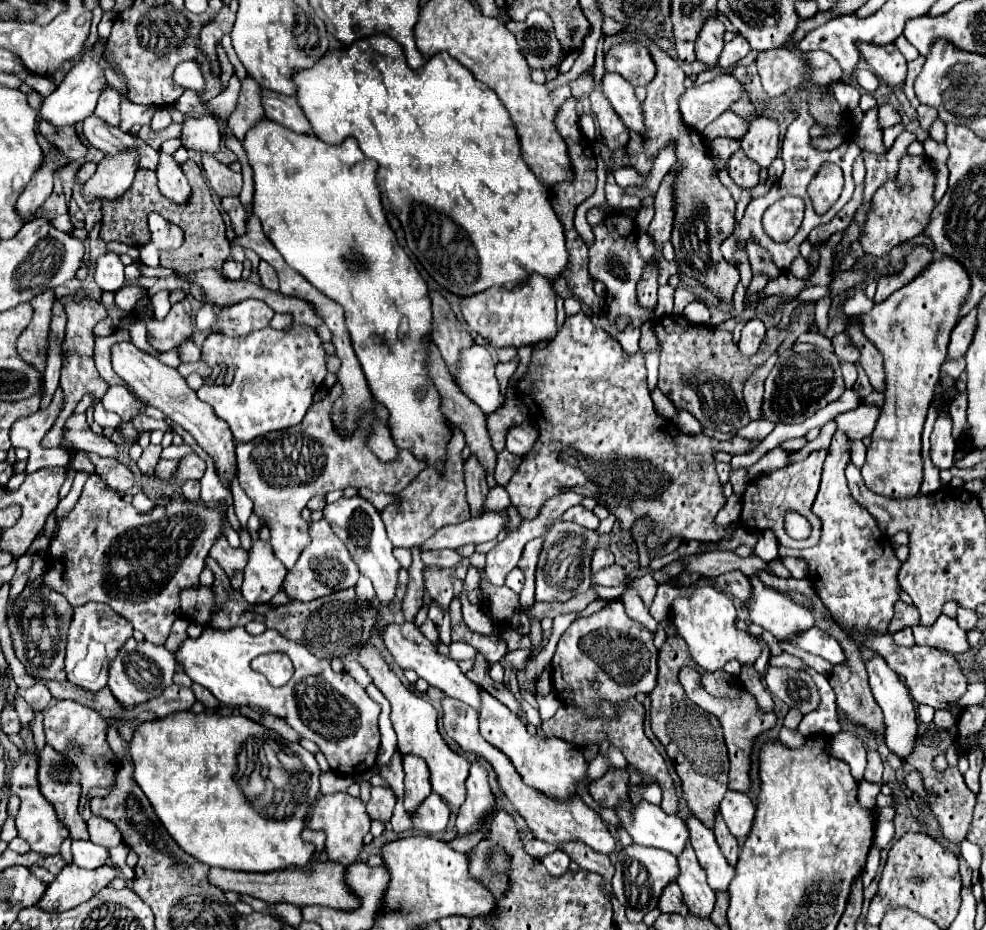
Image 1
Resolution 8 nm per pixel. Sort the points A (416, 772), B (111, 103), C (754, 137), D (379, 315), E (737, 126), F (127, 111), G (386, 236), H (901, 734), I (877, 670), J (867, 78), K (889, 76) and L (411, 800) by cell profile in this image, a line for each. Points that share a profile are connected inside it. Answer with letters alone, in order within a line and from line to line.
A L
B
C
D G
E
F
H I
J
K

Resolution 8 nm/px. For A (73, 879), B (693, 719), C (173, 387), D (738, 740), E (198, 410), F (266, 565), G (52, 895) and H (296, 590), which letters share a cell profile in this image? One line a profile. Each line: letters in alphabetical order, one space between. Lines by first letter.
A G
B
C E
D
F
H

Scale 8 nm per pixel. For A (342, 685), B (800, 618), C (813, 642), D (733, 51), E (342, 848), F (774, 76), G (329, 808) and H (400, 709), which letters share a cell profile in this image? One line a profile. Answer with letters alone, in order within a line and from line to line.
A
B
C
D
E G
F
H

